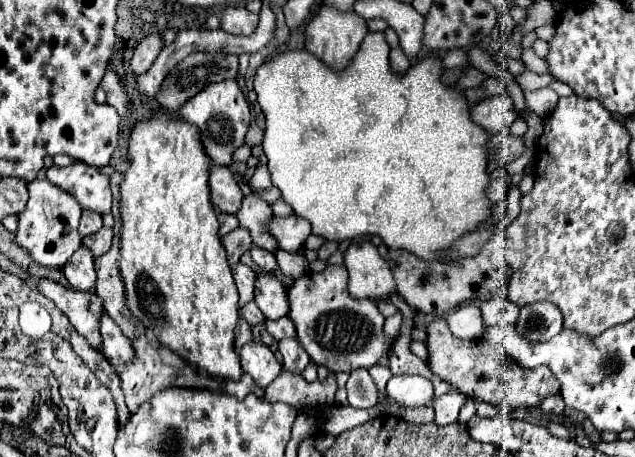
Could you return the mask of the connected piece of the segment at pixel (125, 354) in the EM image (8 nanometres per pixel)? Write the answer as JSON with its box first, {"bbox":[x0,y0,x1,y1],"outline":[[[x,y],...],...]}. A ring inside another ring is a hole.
{"bbox":[100,316,136,366],"outline":[[[104,316],[104,326],[100,328],[104,338],[104,356],[120,360],[122,366],[128,366],[128,362],[134,362],[136,352],[132,348],[132,342],[122,334],[116,322],[112,322],[110,316]]]}

